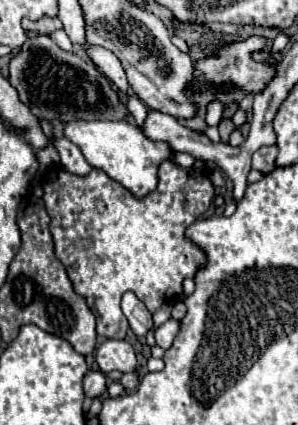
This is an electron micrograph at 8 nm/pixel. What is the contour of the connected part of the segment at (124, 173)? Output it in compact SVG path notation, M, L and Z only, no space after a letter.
M73 121L65 125L65 137L81 149L89 165L105 171L135 197L145 197L155 191L159 165L173 155L167 143L147 139L137 125L127 121Z

